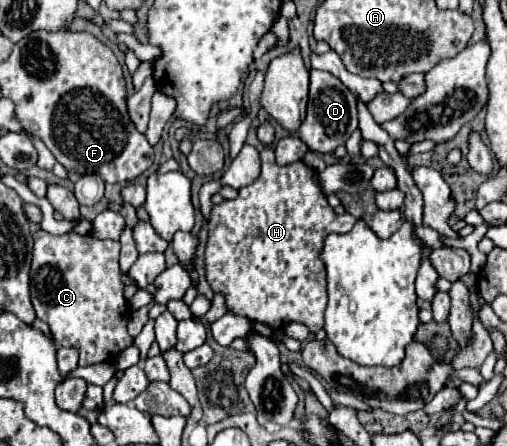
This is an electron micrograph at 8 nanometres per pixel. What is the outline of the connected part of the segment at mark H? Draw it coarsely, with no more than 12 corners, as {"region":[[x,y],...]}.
{"region":[[274,162],[212,208],[206,280],[232,314],[324,326],[318,174]]}

